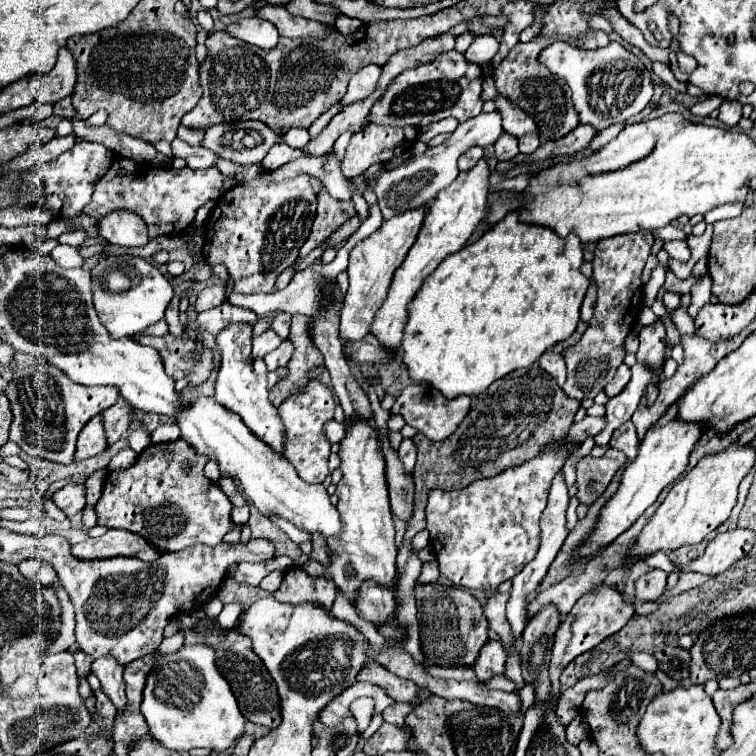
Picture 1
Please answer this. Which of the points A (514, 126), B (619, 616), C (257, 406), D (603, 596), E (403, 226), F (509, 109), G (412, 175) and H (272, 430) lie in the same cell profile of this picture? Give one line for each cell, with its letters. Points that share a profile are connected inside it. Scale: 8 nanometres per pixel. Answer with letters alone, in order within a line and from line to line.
A F
B D
C H
E
G

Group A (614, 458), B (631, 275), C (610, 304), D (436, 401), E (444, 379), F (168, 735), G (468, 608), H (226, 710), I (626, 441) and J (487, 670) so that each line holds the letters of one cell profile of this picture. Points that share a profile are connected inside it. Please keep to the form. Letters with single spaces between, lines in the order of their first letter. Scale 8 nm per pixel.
A
B C
D
E
F H
G
I
J

